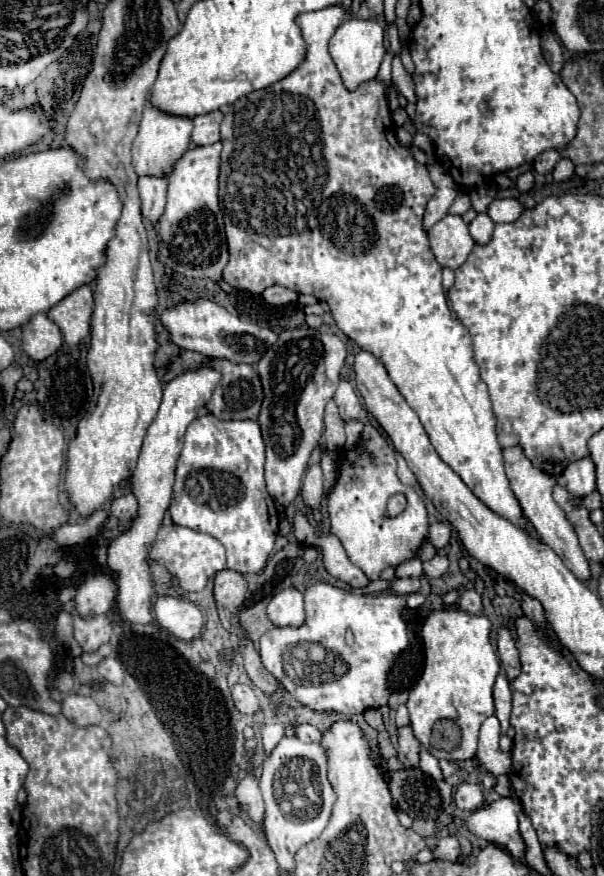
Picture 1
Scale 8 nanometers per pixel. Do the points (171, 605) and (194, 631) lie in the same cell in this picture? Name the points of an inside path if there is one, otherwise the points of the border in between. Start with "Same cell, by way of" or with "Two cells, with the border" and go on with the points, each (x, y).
Same cell, by way of (176, 619)

